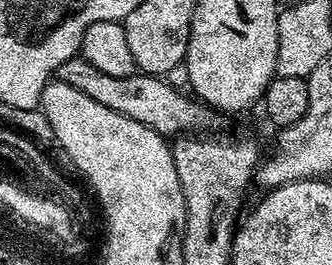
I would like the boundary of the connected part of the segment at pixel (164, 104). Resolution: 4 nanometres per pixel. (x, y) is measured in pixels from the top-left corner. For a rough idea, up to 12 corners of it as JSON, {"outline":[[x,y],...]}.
{"outline":[[87,61],[56,79],[166,138],[213,134],[220,117],[159,76],[111,78]]}

